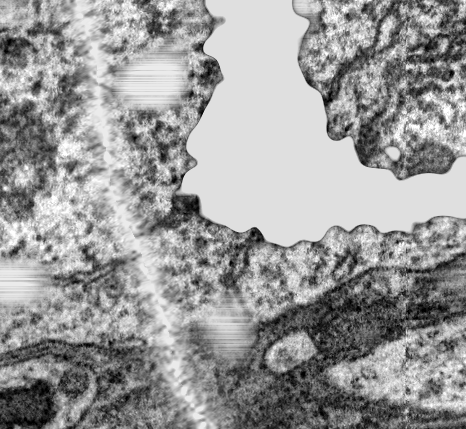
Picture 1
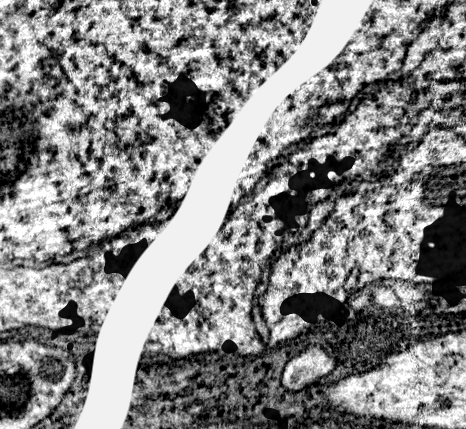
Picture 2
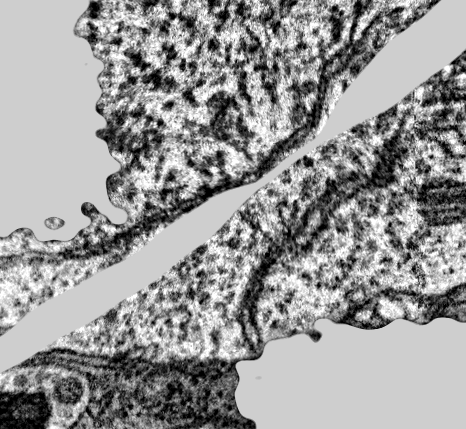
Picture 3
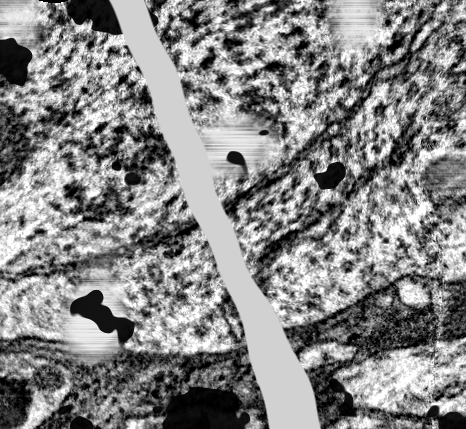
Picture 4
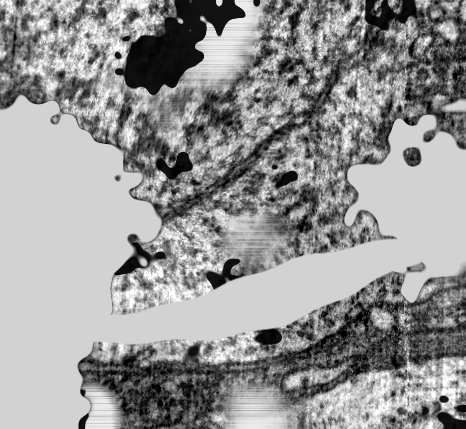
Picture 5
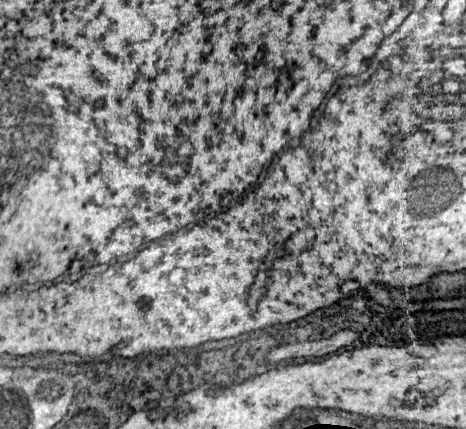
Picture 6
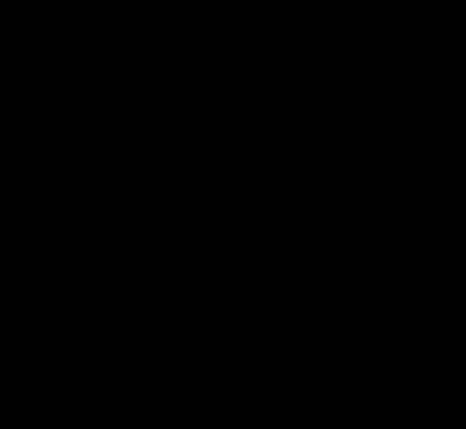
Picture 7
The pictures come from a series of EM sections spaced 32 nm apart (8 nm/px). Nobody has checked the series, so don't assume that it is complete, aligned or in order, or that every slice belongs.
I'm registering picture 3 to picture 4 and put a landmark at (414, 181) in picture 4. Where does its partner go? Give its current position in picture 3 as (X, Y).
(410, 200)

